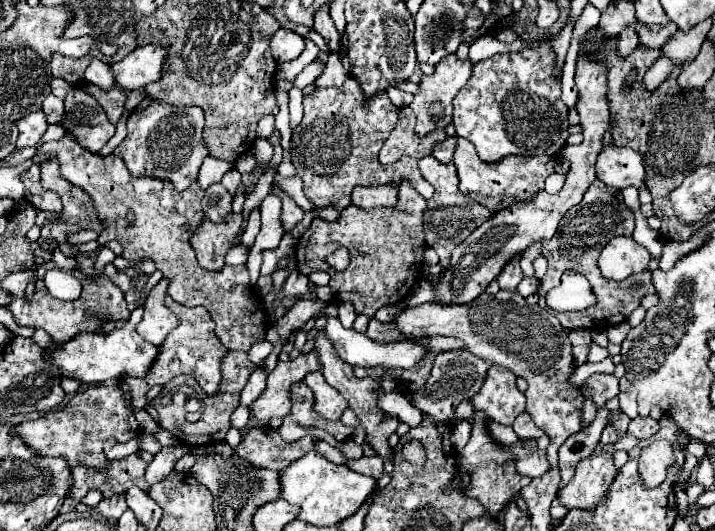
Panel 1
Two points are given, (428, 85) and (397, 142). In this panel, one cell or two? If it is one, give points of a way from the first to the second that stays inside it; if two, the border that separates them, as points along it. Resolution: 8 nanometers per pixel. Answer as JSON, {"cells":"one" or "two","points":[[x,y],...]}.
{"cells":"two","points":[[410,106],[412,108],[412,113],[414,113],[416,121],[415,130],[419,136],[426,136],[429,132],[432,132],[436,129],[445,129]]}

